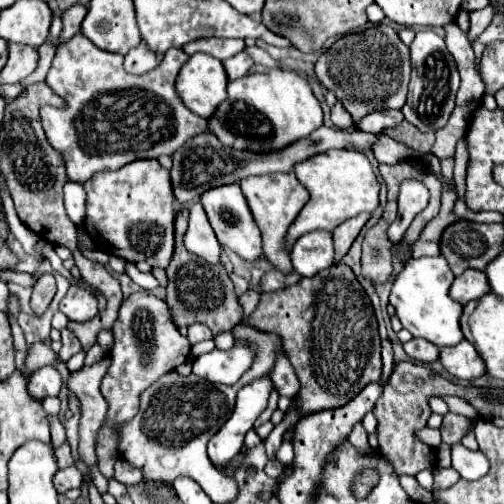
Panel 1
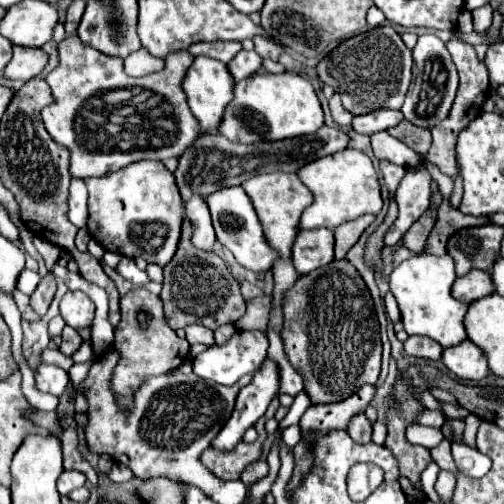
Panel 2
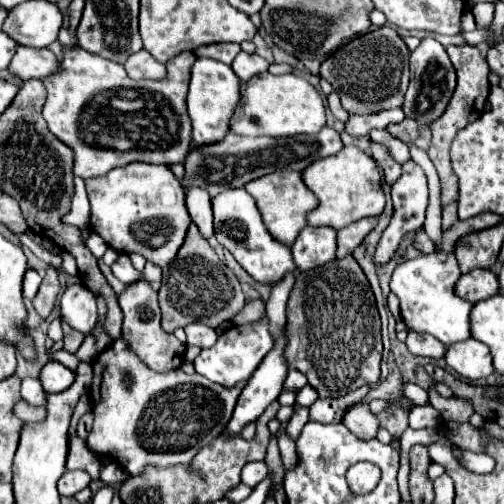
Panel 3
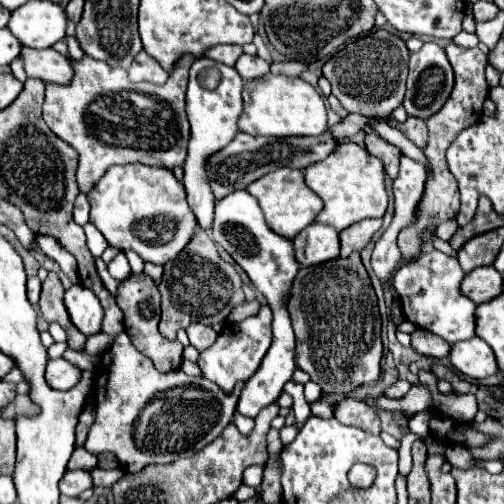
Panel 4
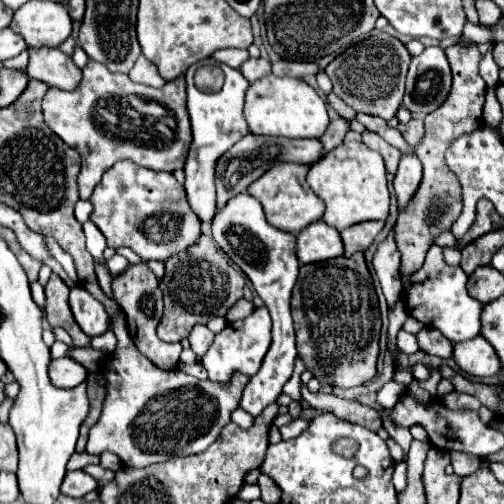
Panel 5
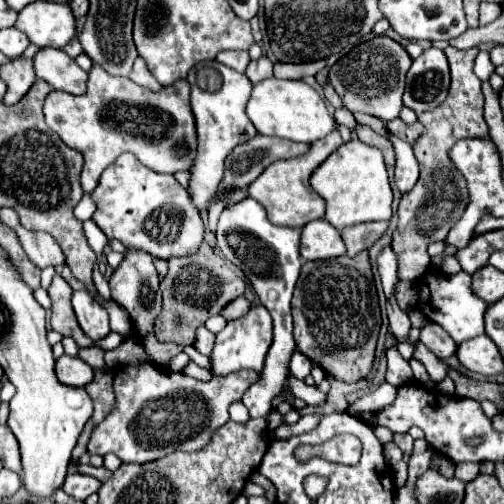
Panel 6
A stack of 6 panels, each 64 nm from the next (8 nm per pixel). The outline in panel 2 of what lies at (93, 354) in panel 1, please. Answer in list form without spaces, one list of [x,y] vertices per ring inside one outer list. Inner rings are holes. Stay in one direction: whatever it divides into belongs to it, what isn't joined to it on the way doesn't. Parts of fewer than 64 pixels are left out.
[[[85,362],[80,364],[74,364],[72,368],[69,370],[69,375],[72,381],[72,396],[76,396],[78,394],[78,384],[80,382],[84,382],[84,376],[88,374],[88,370],[90,370],[90,367],[92,365],[92,362]]]

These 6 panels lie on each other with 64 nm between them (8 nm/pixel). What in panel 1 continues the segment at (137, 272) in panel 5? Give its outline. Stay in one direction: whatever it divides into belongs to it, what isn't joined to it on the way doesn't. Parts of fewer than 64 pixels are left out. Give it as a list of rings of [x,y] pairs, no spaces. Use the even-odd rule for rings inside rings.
[[[144,290],[124,298],[120,306],[120,316],[112,326],[112,332],[114,332],[112,364],[102,380],[102,392],[110,404],[110,414],[108,414],[110,426],[102,428],[98,436],[98,448],[96,448],[98,468],[106,478],[114,476],[114,462],[118,458],[114,426],[122,424],[124,420],[132,420],[132,416],[136,416],[140,406],[138,396],[144,388],[148,388],[148,384],[172,372],[176,366],[184,364],[184,360],[190,356],[190,342],[172,324],[166,302]]]

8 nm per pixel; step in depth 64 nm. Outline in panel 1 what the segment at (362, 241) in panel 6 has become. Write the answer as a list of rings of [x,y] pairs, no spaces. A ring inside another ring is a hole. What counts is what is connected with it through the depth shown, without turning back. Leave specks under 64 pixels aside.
[[[364,212],[364,214],[360,214],[360,216],[354,216],[352,220],[342,222],[342,224],[332,232],[332,236],[334,236],[334,250],[336,250],[334,262],[340,262],[340,260],[344,258],[344,254],[348,252],[348,248],[352,246],[352,242],[356,240],[356,236],[360,234],[362,226],[364,226],[368,220],[370,220],[370,214]]]

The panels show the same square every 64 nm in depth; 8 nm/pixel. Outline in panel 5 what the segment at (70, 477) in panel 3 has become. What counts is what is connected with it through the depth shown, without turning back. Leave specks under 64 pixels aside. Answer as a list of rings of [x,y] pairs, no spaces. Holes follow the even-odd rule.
[[[76,470],[76,472],[68,472],[64,482],[62,482],[62,494],[66,496],[72,496],[72,498],[82,498],[84,494],[92,492],[98,488],[98,482],[88,476],[86,472],[82,470]]]

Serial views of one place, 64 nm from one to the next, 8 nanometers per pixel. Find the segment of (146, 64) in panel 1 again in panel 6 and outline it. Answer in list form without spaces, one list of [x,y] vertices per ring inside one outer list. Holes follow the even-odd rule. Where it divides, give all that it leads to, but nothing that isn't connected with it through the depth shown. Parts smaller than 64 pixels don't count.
[[[136,58],[136,62],[134,62],[134,68],[130,72],[130,80],[136,82],[138,86],[144,86],[144,88],[152,90],[152,92],[158,92],[162,88],[160,84],[156,84],[156,78],[148,72],[144,60],[140,60],[140,58]]]

